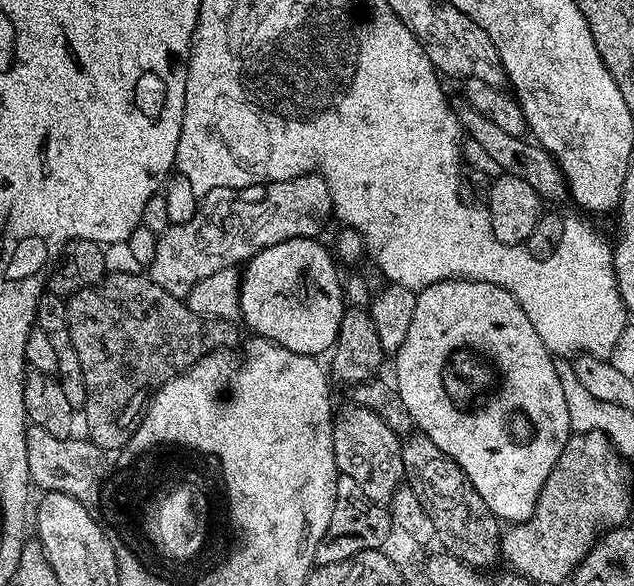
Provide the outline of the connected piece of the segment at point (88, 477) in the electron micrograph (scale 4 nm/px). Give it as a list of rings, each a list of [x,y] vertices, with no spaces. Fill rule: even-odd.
[[[28,424],[25,439],[25,455],[29,458],[29,475],[36,490],[49,493],[64,493],[81,504],[90,506],[98,502],[99,493],[105,489],[109,472],[104,450],[97,448],[90,439],[75,441],[74,436],[54,437],[41,427]],[[39,488],[39,489],[38,489]]]

